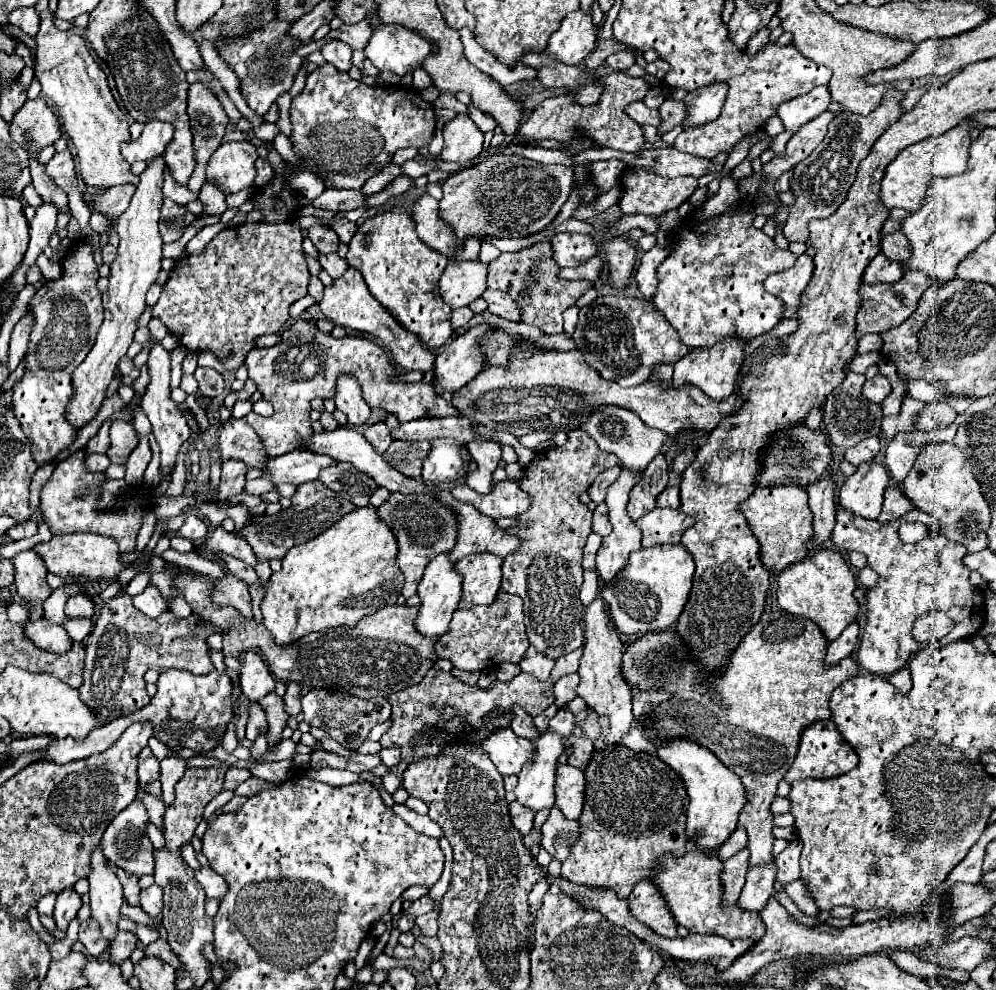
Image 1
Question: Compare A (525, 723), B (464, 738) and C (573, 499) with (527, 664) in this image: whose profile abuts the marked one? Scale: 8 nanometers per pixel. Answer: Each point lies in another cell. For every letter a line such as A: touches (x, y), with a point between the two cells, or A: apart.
A: apart
B: touches (537, 678)
C: touches (543, 652)

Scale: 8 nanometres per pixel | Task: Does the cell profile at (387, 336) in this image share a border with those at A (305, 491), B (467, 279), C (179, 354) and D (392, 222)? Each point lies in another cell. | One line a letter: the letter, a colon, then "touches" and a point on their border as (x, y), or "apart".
A: apart
B: apart
C: apart
D: touches (389, 310)

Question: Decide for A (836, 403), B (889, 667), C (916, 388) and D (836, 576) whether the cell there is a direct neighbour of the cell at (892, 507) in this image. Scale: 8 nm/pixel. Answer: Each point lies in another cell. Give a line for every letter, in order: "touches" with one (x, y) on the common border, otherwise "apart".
A: apart
B: touches (894, 519)
C: apart
D: apart

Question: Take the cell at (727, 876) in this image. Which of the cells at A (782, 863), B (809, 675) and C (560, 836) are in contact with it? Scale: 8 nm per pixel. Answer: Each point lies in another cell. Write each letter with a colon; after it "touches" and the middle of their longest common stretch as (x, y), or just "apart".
A: apart
B: touches (747, 858)
C: apart

